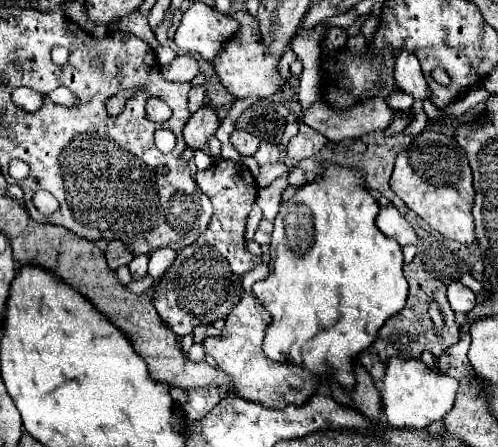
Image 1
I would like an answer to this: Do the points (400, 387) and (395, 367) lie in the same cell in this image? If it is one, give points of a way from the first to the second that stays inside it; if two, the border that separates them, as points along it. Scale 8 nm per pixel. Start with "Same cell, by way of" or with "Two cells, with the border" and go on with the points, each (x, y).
Same cell, by way of (401, 377)

